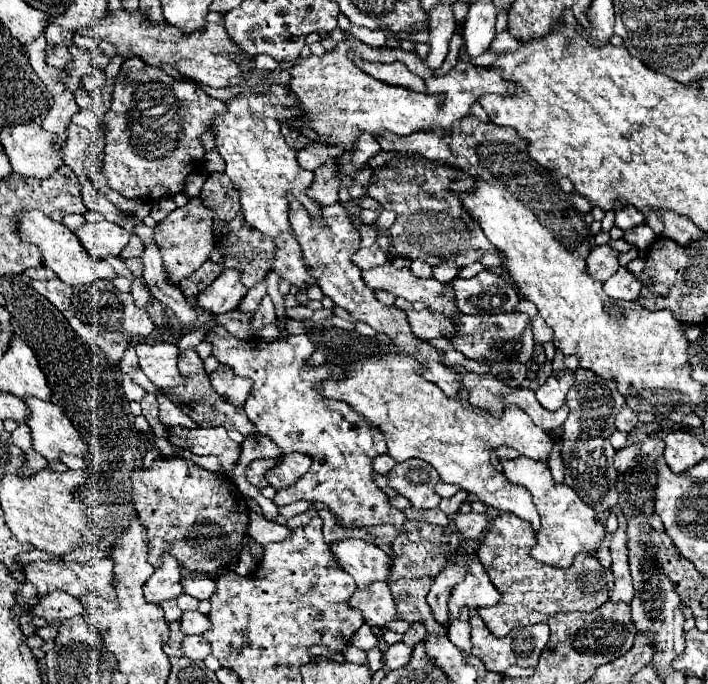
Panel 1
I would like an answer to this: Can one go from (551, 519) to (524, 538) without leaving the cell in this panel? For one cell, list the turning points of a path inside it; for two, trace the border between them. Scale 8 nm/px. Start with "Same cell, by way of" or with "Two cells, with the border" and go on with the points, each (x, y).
Two cells, with the border (535, 532), (536, 542), (530, 551), (532, 557), (540, 563), (547, 563), (553, 567)

